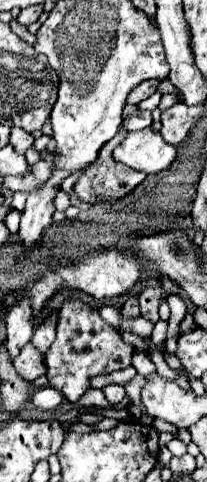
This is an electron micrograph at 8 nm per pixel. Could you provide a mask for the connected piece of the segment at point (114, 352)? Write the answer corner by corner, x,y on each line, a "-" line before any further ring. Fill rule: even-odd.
68,300
58,314
56,340
44,356
44,364
48,370
46,376
50,386
62,392
68,402
78,402
90,388
92,376
128,368
132,354
134,346
126,344
110,324
104,324
96,310
78,300

